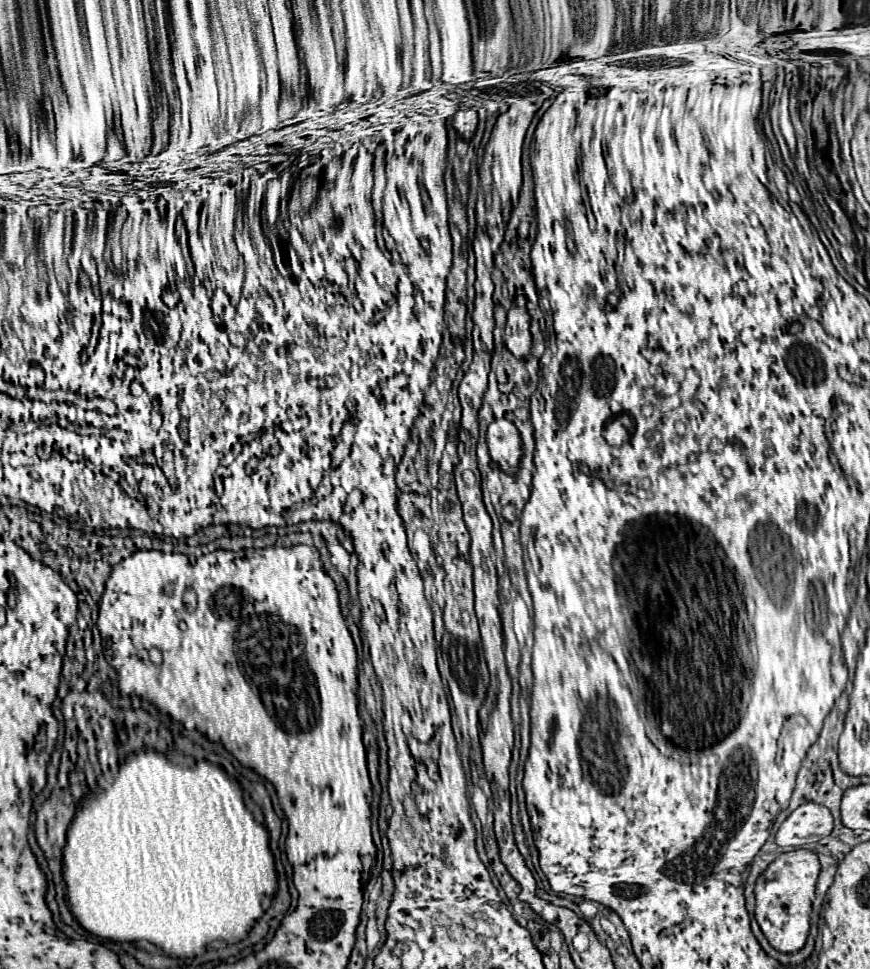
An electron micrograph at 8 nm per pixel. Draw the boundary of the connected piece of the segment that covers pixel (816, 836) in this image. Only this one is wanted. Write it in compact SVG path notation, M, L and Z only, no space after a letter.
M818 803L800 805L778 829L776 843L780 847L804 847L828 837L834 829L834 817Z

